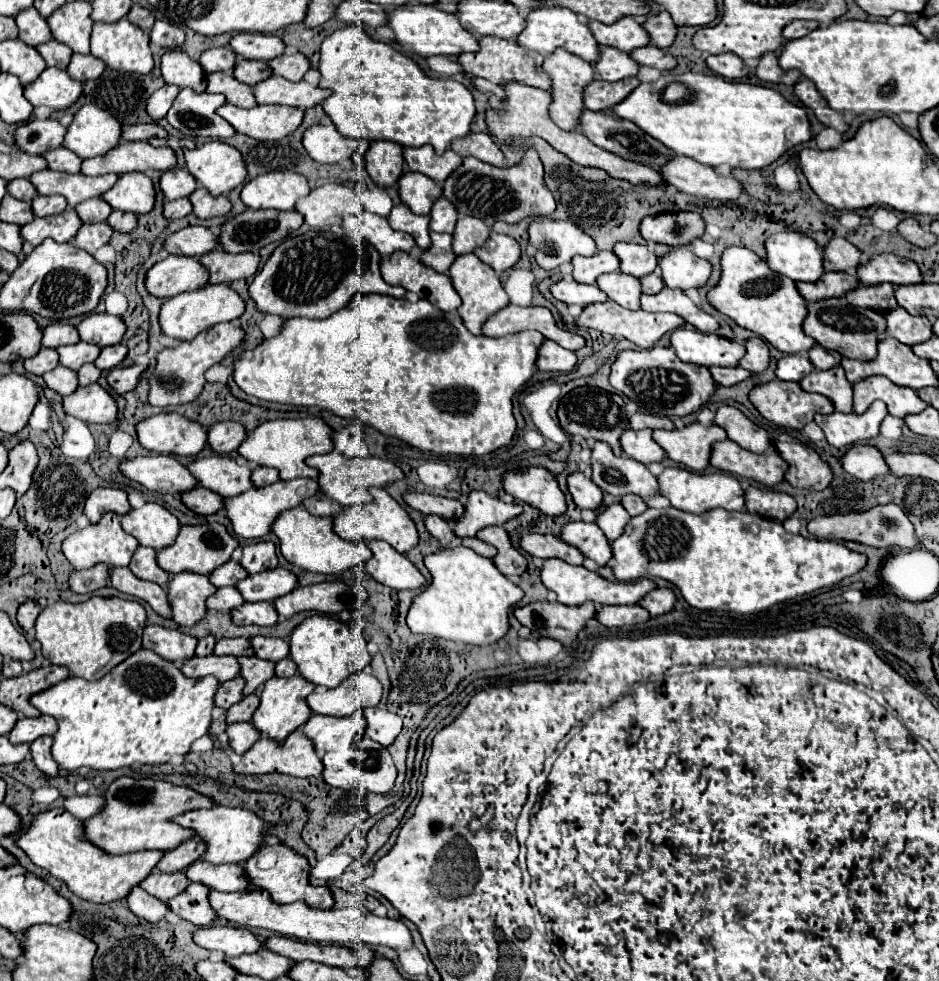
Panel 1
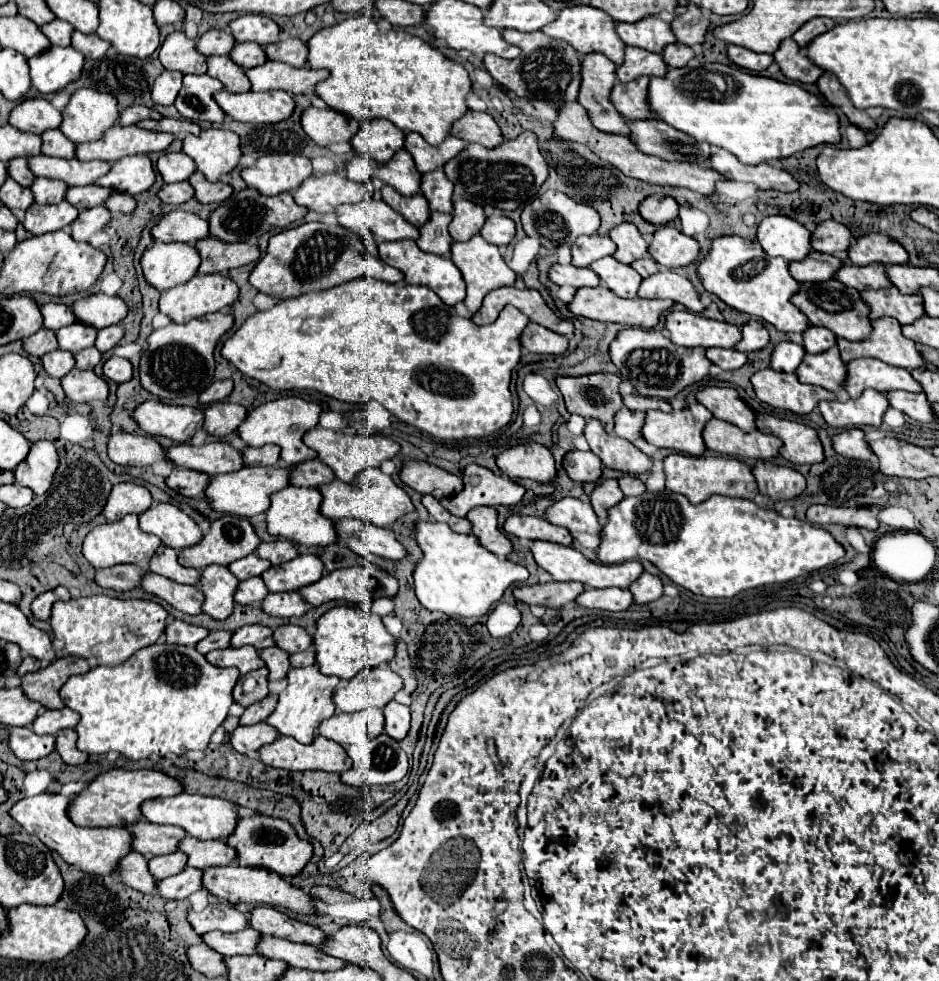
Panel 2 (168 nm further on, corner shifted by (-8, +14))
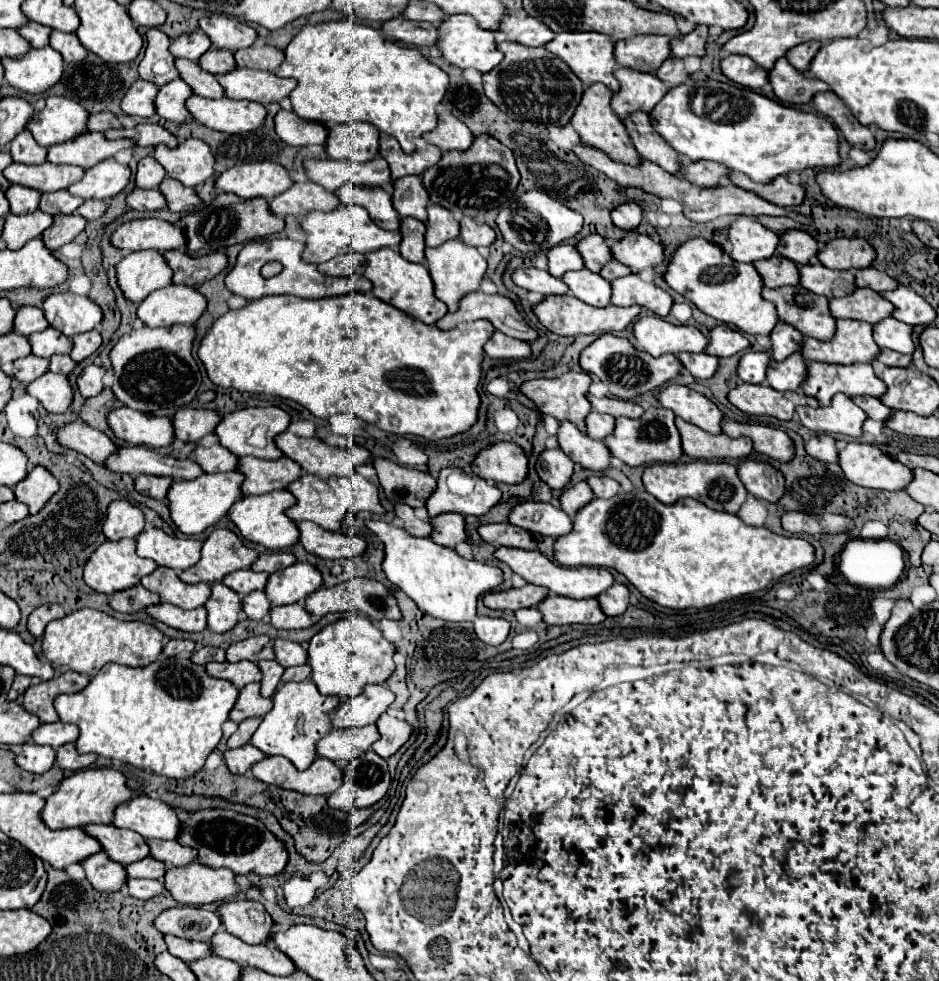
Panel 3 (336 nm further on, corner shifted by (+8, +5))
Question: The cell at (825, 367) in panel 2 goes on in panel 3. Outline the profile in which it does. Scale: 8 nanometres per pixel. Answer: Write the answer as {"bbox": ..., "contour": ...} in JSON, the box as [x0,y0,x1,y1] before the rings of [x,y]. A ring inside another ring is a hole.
{"bbox":[766,353,806,391],"contour":[[[800,353],[790,355],[784,361],[770,361],[766,369],[766,383],[776,391],[798,391],[806,377],[806,363]]]}

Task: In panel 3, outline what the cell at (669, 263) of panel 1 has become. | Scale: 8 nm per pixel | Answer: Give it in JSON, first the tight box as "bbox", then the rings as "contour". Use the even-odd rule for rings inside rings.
{"bbox":[610,231,664,273],"contour":[[[630,231],[624,239],[614,243],[610,247],[610,253],[616,261],[624,263],[634,273],[646,267],[656,267],[664,259],[662,243],[656,243],[648,235],[640,235],[636,231]]]}

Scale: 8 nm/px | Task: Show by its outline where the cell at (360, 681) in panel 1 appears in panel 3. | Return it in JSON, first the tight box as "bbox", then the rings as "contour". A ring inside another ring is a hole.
{"bbox":[332,685,394,727],"contour":[[[386,685],[366,687],[362,695],[340,703],[332,713],[332,725],[338,727],[364,727],[376,723],[382,713],[392,705],[394,693]]]}

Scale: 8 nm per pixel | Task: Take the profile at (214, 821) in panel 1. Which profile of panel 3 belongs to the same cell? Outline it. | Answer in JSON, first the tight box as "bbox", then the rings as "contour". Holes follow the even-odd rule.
{"bbox":[112,795,180,839],"contour":[[[146,795],[132,797],[130,801],[118,805],[112,825],[136,831],[146,839],[176,839],[180,831],[176,809]]]}

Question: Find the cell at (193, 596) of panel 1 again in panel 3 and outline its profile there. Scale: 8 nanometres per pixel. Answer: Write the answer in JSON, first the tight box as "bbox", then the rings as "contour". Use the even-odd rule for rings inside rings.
{"bbox":[206,583,242,633],"contour":[[[212,583],[212,599],[206,603],[208,627],[216,633],[226,633],[240,623],[242,597],[222,583]]]}

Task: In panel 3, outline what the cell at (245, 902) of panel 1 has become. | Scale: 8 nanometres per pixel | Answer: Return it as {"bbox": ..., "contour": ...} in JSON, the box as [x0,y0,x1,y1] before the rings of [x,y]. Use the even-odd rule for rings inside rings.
{"bbox":[164,861,240,905],"contour":[[[196,861],[170,867],[164,875],[164,887],[182,905],[206,905],[214,901],[228,901],[240,893],[234,873],[228,869],[212,869]]]}

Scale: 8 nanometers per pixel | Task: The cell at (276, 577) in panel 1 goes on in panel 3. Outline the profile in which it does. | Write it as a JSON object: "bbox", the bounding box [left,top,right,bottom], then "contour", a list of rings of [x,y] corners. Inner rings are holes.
{"bbox":[266,563,322,605],"contour":[[[294,563],[284,571],[270,575],[266,595],[274,605],[290,605],[306,599],[322,587],[322,575],[314,565]]]}

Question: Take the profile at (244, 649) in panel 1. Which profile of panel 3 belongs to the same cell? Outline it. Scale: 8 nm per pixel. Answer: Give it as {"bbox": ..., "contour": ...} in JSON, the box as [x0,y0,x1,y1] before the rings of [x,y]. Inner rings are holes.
{"bbox":[226,635,274,663],"contour":[[[266,635],[260,637],[252,637],[252,639],[244,639],[242,643],[234,643],[232,647],[228,647],[226,657],[230,663],[238,663],[238,661],[262,661],[262,659],[274,659],[274,649],[272,649],[272,639]]]}

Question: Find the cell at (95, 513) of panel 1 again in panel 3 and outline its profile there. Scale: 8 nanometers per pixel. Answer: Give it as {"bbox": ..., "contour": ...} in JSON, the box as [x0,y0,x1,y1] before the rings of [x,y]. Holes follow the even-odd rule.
{"bbox":[104,501,144,541],"contour":[[[114,501],[108,507],[108,517],[104,523],[104,535],[110,541],[120,539],[136,539],[144,529],[144,515],[138,507],[130,505],[128,501]]]}

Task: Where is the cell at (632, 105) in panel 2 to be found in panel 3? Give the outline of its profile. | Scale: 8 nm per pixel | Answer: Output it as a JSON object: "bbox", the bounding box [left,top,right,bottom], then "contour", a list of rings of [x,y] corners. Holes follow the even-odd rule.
{"bbox":[624,113,684,175],"contour":[[[640,113],[640,115],[632,115],[632,119],[624,121],[628,135],[634,143],[634,147],[638,149],[638,153],[642,155],[642,159],[648,159],[656,165],[660,165],[664,171],[678,175],[682,171],[684,159],[680,153],[676,153],[672,149],[672,145],[652,127],[650,117]]]}

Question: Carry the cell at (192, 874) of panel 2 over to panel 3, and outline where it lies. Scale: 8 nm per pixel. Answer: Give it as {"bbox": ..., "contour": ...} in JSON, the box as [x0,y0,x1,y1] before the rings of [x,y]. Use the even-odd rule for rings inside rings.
{"bbox":[126,877,164,899],"contour":[[[128,877],[126,879],[126,889],[132,897],[136,899],[152,899],[160,893],[164,893],[164,885],[160,881],[152,881],[152,879],[134,879]]]}

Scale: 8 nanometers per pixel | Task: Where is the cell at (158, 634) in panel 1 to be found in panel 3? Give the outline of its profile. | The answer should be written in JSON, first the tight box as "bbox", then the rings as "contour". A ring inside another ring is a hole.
{"bbox":[164,639,196,657],"contour":[[[170,639],[168,643],[166,643],[166,647],[164,647],[164,655],[168,655],[168,657],[174,657],[174,655],[178,655],[178,653],[182,653],[182,651],[194,651],[196,649],[196,643],[194,641],[180,641],[180,639]]]}

